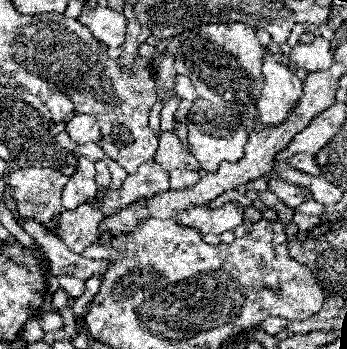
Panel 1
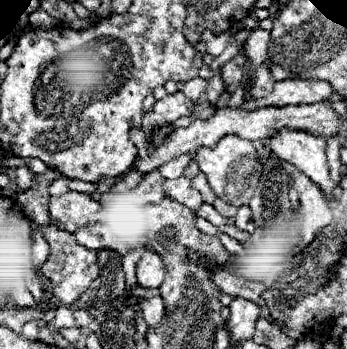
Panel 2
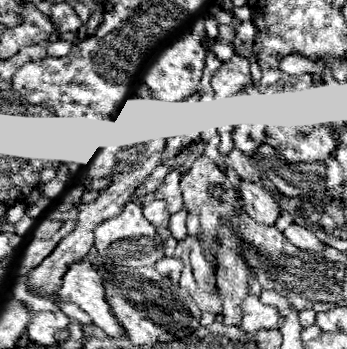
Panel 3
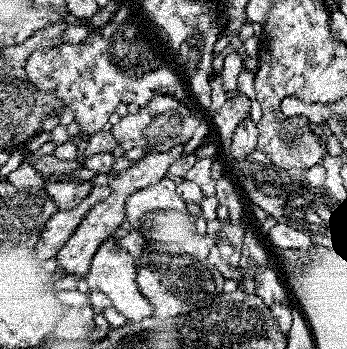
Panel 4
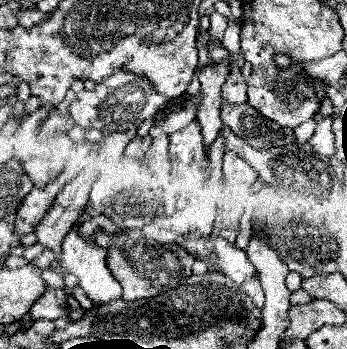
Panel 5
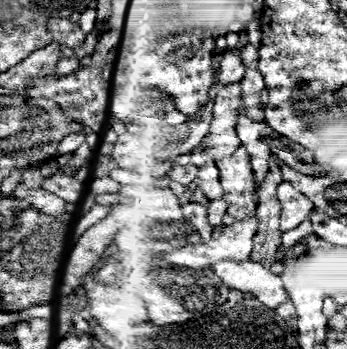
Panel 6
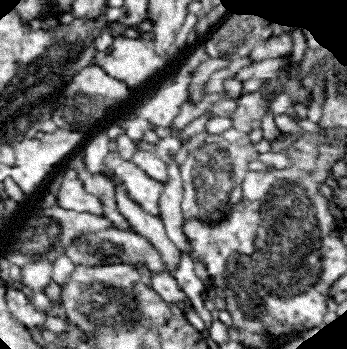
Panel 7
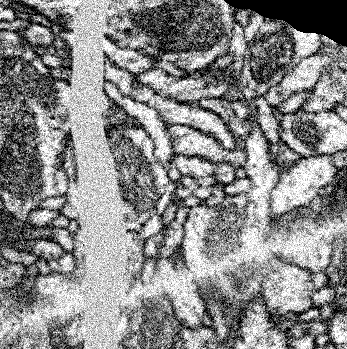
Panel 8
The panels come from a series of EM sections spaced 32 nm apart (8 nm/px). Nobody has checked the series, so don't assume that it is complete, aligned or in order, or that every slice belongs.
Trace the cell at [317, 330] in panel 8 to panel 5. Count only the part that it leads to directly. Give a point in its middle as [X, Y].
[52, 305]

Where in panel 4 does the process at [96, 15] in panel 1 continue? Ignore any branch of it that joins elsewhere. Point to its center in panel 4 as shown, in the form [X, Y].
[270, 288]

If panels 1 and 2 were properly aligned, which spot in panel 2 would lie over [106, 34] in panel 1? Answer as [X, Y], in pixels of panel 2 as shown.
[236, 317]

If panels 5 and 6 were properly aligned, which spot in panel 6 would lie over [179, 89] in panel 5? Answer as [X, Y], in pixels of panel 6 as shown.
[194, 109]

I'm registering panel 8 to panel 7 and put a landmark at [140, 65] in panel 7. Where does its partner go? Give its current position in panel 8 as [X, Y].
[273, 288]

